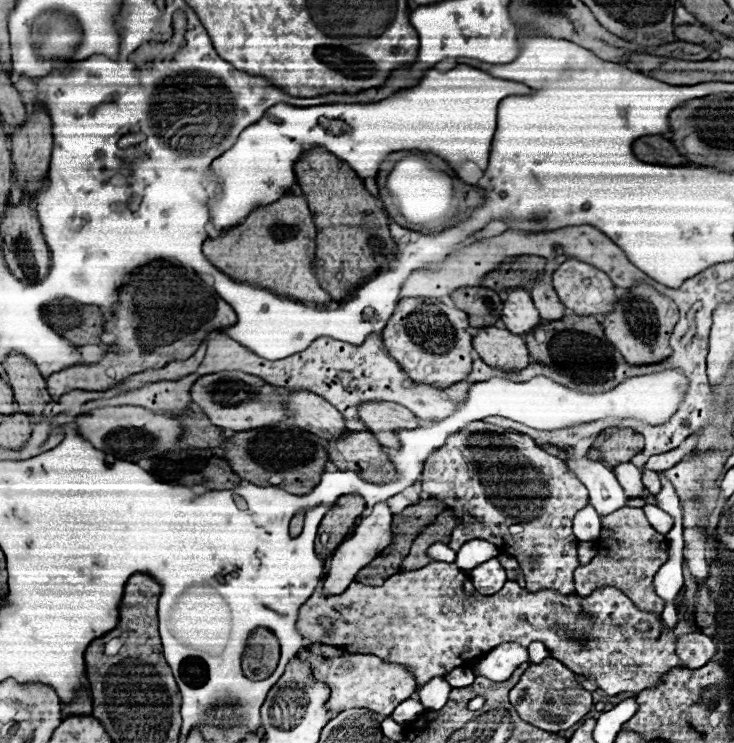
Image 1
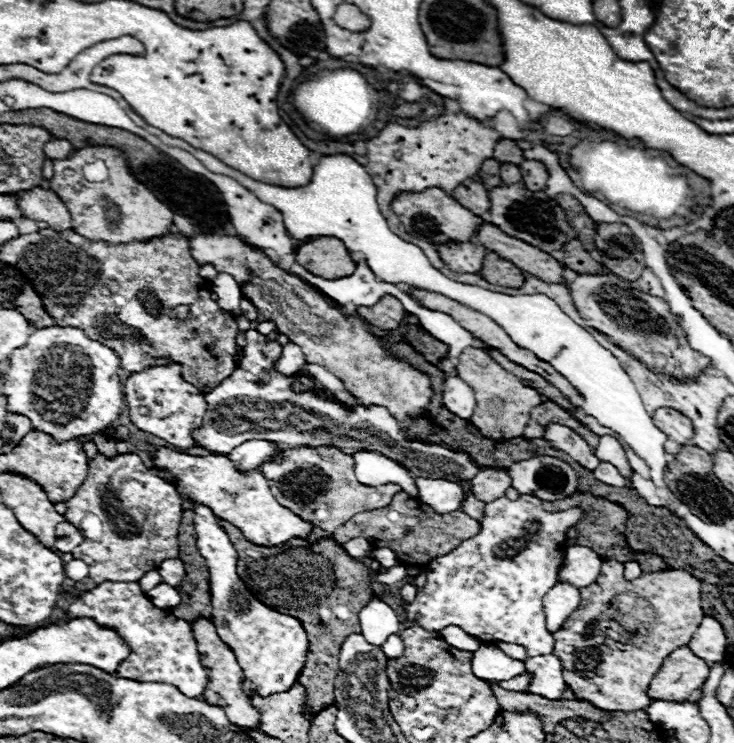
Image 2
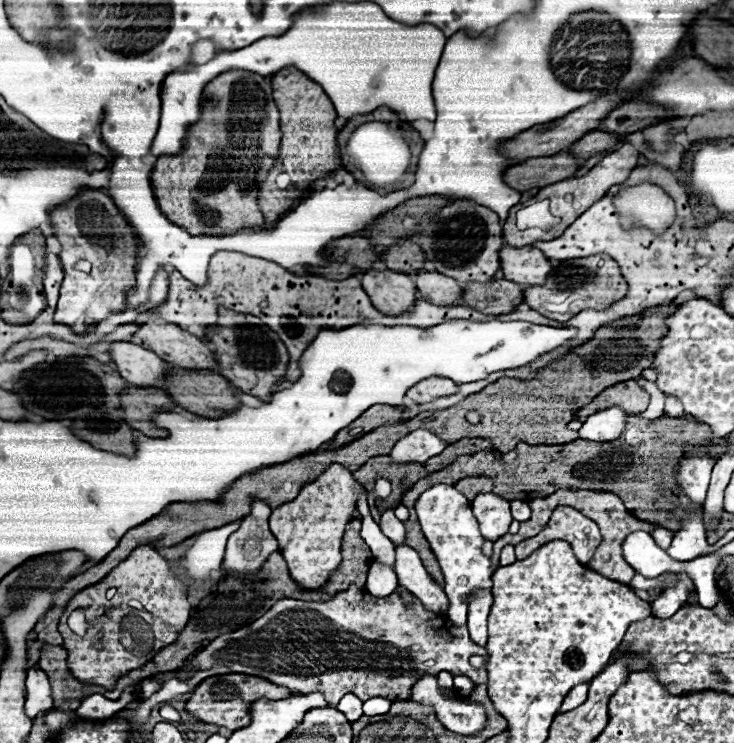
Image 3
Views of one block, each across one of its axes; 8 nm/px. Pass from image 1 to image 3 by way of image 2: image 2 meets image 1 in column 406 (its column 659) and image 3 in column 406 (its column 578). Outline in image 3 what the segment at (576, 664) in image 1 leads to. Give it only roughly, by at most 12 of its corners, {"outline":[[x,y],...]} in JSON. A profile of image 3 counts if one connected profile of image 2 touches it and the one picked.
{"outline":[[350,586],[278,600],[184,662],[136,710],[218,674],[330,706],[410,698],[422,674],[486,684],[466,626]]}

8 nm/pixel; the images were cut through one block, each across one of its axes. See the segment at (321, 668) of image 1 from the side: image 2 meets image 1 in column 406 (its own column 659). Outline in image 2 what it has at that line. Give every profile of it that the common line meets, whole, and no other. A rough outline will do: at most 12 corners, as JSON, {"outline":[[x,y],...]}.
{"outline":[[688,646],[674,650],[652,680],[652,700],[682,702],[708,678]]}

